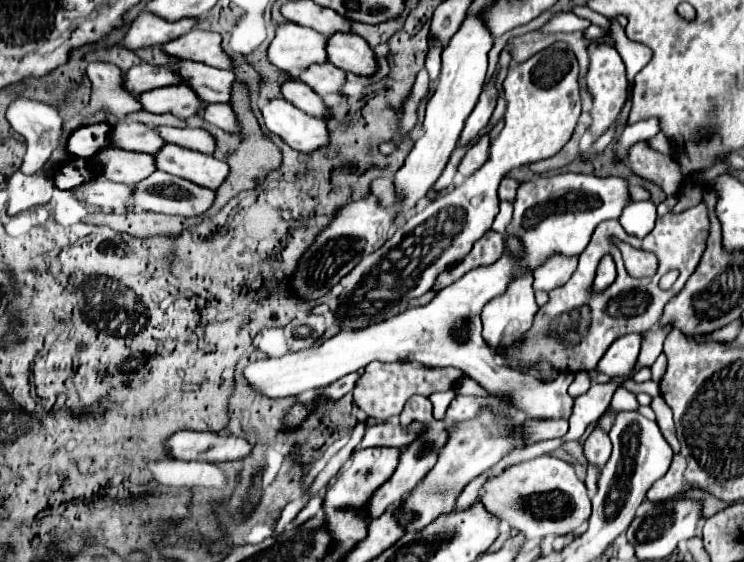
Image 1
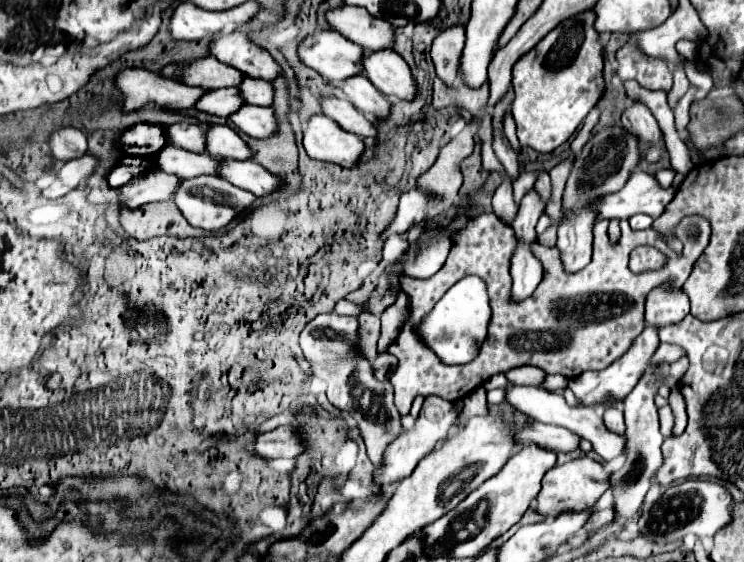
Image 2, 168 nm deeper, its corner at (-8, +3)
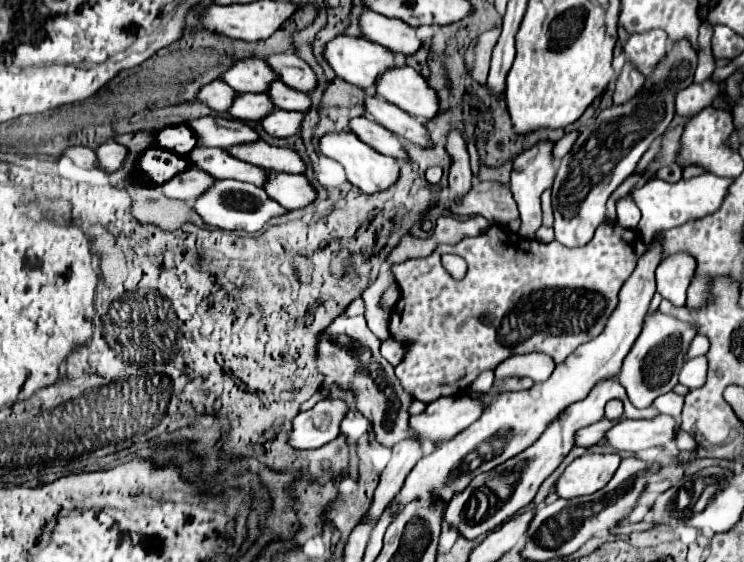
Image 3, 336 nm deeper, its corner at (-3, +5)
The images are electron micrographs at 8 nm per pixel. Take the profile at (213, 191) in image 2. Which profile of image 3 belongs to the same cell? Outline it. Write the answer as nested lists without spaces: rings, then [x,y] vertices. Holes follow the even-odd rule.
[[[216,181],[202,197],[198,197],[192,207],[200,213],[200,217],[214,227],[220,229],[228,229],[228,231],[246,231],[246,233],[256,233],[262,227],[266,227],[266,223],[274,217],[282,217],[288,211],[272,197],[268,197],[268,193],[262,187],[250,185],[250,183],[242,183],[242,181]]]

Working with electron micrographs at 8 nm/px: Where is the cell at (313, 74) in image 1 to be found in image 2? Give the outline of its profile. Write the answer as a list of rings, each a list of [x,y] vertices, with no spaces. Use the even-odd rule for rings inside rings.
[[[359,73],[343,79],[339,87],[347,95],[347,99],[369,119],[375,119],[375,115],[383,115],[383,111],[387,111],[389,101],[373,87],[371,81],[365,79],[365,75]]]

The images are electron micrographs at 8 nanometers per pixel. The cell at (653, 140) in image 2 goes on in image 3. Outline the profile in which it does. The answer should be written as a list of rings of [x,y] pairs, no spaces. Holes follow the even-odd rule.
[[[626,61],[622,73],[614,81],[614,103],[622,105],[628,99],[632,99],[642,87],[642,83],[644,83],[644,75],[630,61]]]

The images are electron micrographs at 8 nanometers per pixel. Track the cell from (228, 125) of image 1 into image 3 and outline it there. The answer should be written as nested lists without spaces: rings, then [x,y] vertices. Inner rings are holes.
[[[276,109],[274,113],[270,113],[270,117],[266,117],[266,121],[260,121],[260,123],[266,129],[266,133],[274,137],[290,137],[290,135],[300,135],[304,117],[306,115],[298,111]]]

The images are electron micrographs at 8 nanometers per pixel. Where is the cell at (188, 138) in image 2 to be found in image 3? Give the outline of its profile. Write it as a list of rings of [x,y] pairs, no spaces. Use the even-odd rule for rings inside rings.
[[[200,117],[188,123],[200,137],[200,145],[230,149],[260,139],[256,129],[234,117]]]

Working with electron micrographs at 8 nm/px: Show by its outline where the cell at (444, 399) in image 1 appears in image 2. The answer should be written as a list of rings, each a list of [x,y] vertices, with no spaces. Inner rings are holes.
[[[429,395],[425,397],[423,409],[421,409],[421,417],[415,421],[415,425],[411,429],[407,429],[405,433],[401,433],[395,441],[391,441],[385,447],[383,453],[383,461],[379,463],[379,467],[373,473],[373,485],[389,485],[395,483],[399,479],[405,479],[407,475],[411,475],[411,471],[417,467],[417,463],[431,453],[439,441],[445,441],[455,429],[457,429],[457,419],[459,419],[459,411],[455,409],[455,405],[443,397],[437,395]]]

